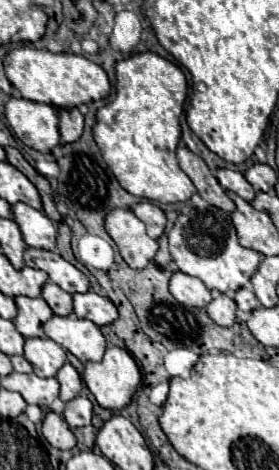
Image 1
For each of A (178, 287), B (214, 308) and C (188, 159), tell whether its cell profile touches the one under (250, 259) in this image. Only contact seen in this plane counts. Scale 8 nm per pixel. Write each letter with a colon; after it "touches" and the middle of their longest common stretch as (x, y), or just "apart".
A: touches (195, 277)
B: touches (222, 291)
C: touches (219, 208)

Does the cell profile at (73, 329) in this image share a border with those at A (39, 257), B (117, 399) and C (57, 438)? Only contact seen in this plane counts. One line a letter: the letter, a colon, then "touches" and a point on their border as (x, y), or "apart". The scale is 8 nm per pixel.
A: apart
B: touches (102, 357)
C: apart

